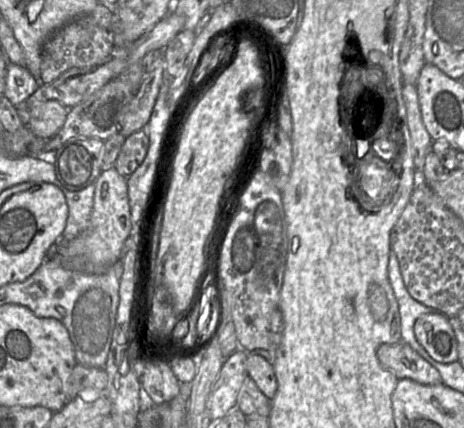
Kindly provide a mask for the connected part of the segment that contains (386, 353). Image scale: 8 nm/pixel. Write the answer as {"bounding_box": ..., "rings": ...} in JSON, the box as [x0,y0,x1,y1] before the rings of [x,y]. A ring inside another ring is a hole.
{"bounding_box":[378,340,443,385],"rings":[[[400,340],[394,345],[384,344],[378,350],[380,361],[393,373],[398,379],[408,378],[423,385],[437,385],[443,383],[439,371],[418,354],[409,344]]]}

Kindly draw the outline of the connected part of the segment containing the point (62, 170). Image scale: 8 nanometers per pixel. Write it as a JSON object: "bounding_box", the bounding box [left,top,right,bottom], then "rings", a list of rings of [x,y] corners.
{"bounding_box":[54,138,104,191],"rings":[[[72,138],[56,150],[54,168],[58,180],[70,191],[80,191],[94,183],[102,172],[104,142],[98,138]]]}

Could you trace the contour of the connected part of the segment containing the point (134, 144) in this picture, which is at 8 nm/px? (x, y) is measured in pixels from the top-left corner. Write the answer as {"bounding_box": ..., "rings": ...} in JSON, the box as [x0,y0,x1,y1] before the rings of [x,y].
{"bounding_box":[114,129,149,177],"rings":[[[141,129],[125,139],[114,167],[124,177],[129,177],[144,161],[149,148],[147,130]]]}

